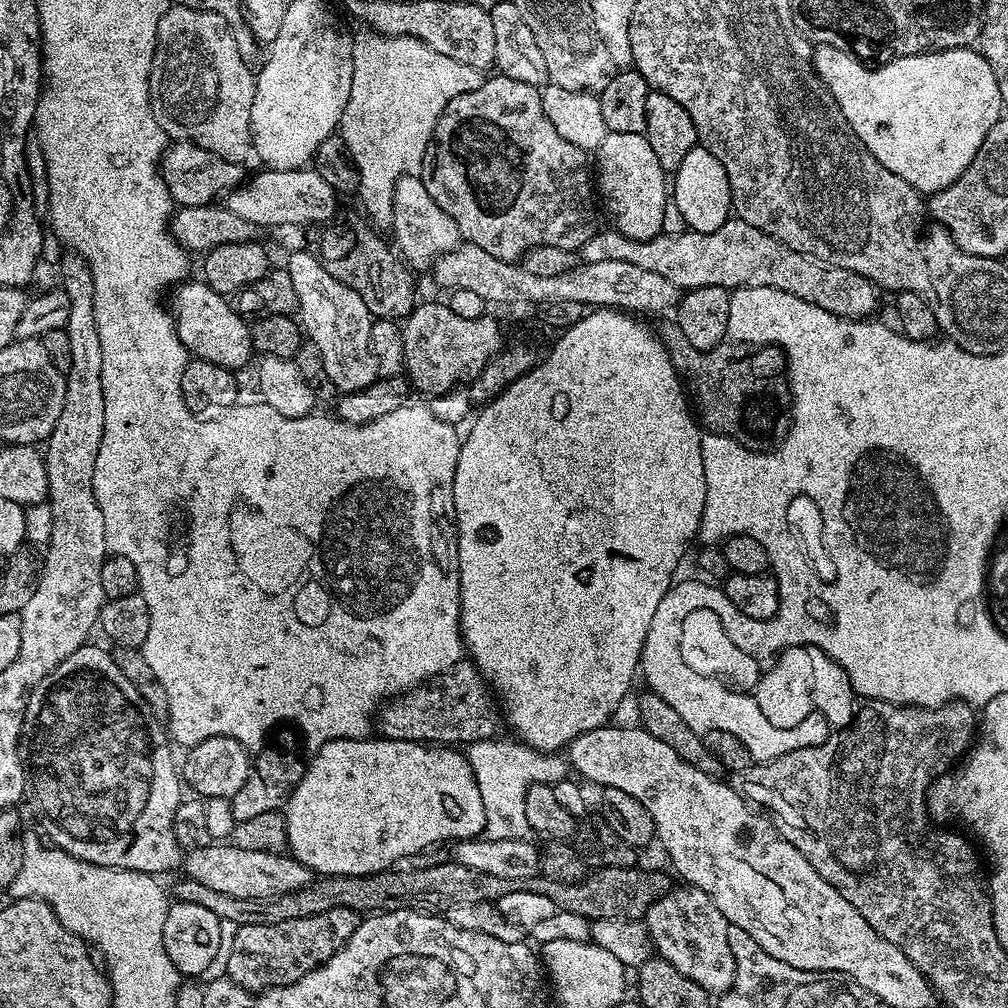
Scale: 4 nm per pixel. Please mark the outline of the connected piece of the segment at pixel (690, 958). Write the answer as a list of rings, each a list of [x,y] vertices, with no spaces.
[[[673,886],[657,898],[646,917],[648,937],[659,959],[670,962],[674,970],[698,982],[709,994],[719,994],[734,982],[734,954],[730,951],[728,919],[714,906],[710,894],[701,888]]]

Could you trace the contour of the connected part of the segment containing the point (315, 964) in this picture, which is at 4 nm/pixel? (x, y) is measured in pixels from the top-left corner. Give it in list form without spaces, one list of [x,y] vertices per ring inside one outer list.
[[[349,908],[326,910],[326,914],[314,914],[310,918],[290,918],[290,922],[274,922],[273,924],[241,924],[232,936],[232,945],[227,945],[228,972],[227,979],[234,981],[248,992],[262,992],[266,988],[277,988],[298,982],[306,974],[320,967],[354,934],[360,925],[361,913]]]

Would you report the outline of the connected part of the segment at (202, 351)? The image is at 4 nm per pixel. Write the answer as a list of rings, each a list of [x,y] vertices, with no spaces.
[[[181,283],[171,293],[173,296],[170,303],[172,319],[176,321],[176,333],[182,346],[195,359],[214,362],[214,366],[240,370],[254,356],[249,321],[233,305],[232,309],[228,305],[229,301],[218,295],[208,284],[188,283]]]

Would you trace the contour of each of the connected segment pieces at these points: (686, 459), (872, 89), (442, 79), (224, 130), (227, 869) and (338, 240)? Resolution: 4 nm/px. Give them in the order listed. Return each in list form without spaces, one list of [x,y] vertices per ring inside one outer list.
[[[597,307],[589,311],[574,326],[563,329],[556,340],[556,345],[539,361],[535,368],[529,372],[522,373],[521,376],[512,384],[506,385],[497,397],[483,405],[475,413],[471,421],[472,429],[462,436],[460,445],[460,457],[458,466],[454,470],[454,510],[456,511],[456,533],[458,534],[458,574],[460,575],[460,637],[464,640],[464,647],[467,655],[471,657],[477,668],[488,681],[495,699],[502,705],[502,716],[508,724],[517,732],[525,744],[531,748],[545,754],[556,754],[561,750],[567,749],[574,738],[586,734],[590,730],[598,730],[609,723],[608,720],[616,712],[616,707],[624,700],[624,695],[632,688],[632,679],[637,679],[638,669],[642,664],[644,654],[644,639],[650,630],[650,622],[654,622],[654,610],[658,610],[658,602],[667,594],[668,589],[674,583],[672,575],[676,572],[676,567],[680,564],[680,559],[684,556],[684,551],[688,548],[688,543],[697,539],[702,522],[702,510],[706,506],[706,470],[702,466],[702,435],[701,425],[690,407],[689,397],[686,395],[685,385],[682,377],[676,373],[676,367],[670,362],[670,354],[664,348],[664,343],[660,341],[659,335],[652,332],[643,324],[643,319],[629,314],[623,310],[615,308]]]
[[[822,44],[812,53],[812,66],[834,94],[846,122],[862,138],[866,150],[886,170],[894,170],[898,178],[906,178],[922,194],[940,192],[964,173],[966,166],[974,162],[974,154],[978,154],[986,134],[990,134],[990,126],[1000,120],[1006,108],[990,62],[972,46],[900,56],[888,64],[869,66],[848,52]]]
[[[368,30],[360,31],[364,32],[355,33],[352,42],[354,78],[350,82],[350,98],[340,119],[338,134],[346,142],[356,169],[360,171],[358,197],[360,196],[360,204],[364,207],[363,215],[377,229],[384,230],[392,222],[394,186],[400,176],[419,169],[442,110],[446,110],[448,103],[458,98],[458,94],[478,90],[478,86],[484,84],[486,76],[481,69],[454,62],[454,58],[446,58],[446,54],[430,50],[430,46],[426,46],[415,36],[382,36]]]
[[[178,2],[173,3],[173,8],[172,5],[165,7],[156,31],[156,49],[148,85],[154,118],[158,118],[158,126],[162,126],[165,137],[173,141],[189,140],[191,144],[202,146],[218,154],[218,158],[226,158],[226,162],[235,164],[244,164],[247,156],[253,155],[250,106],[254,106],[256,78],[249,64],[242,62],[238,42],[234,42],[232,28],[222,14],[182,6]]]
[[[213,842],[207,848],[193,848],[184,860],[183,875],[189,880],[202,882],[202,886],[210,886],[221,894],[230,894],[230,898],[246,898],[247,900],[269,900],[294,890],[302,890],[312,883],[314,873],[302,862],[298,862],[291,854],[261,854],[259,850],[242,850],[231,842]]]
[[[352,216],[349,220],[337,219],[323,229],[325,232],[320,236],[320,249],[318,249],[322,266],[326,266],[326,270],[330,270],[330,274],[334,274],[334,278],[338,278],[338,282],[350,286],[350,290],[354,290],[354,294],[358,294],[358,298],[362,298],[362,302],[366,302],[366,310],[370,310],[370,314],[374,318],[403,321],[418,303],[416,284],[412,281],[413,269],[393,251],[387,239],[385,239],[386,241],[380,240],[381,233],[367,219],[357,216]]]

